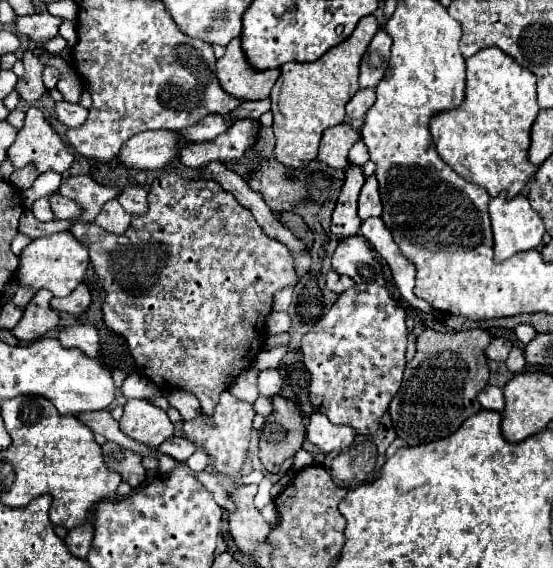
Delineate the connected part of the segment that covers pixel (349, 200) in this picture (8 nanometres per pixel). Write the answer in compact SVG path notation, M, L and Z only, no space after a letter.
M348 166L346 168L346 180L342 186L342 192L338 196L336 208L332 212L332 232L338 238L348 238L348 236L356 236L360 230L362 220L356 214L356 202L358 202L358 194L362 190L362 182L366 180L362 166Z

